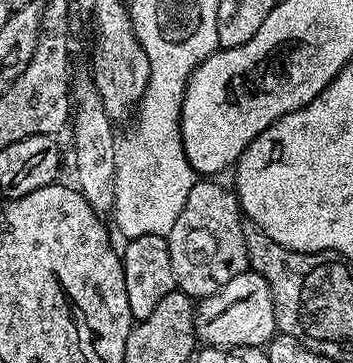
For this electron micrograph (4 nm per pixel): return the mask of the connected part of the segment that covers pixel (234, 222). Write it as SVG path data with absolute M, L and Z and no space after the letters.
M199 180L185 199L185 208L181 208L181 216L177 216L177 224L165 237L169 244L169 260L173 260L173 276L175 284L192 300L208 298L213 292L225 288L233 276L245 273L247 265L247 249L245 248L245 234L243 224L245 215L239 208L239 200L234 189L225 187L219 180Z

